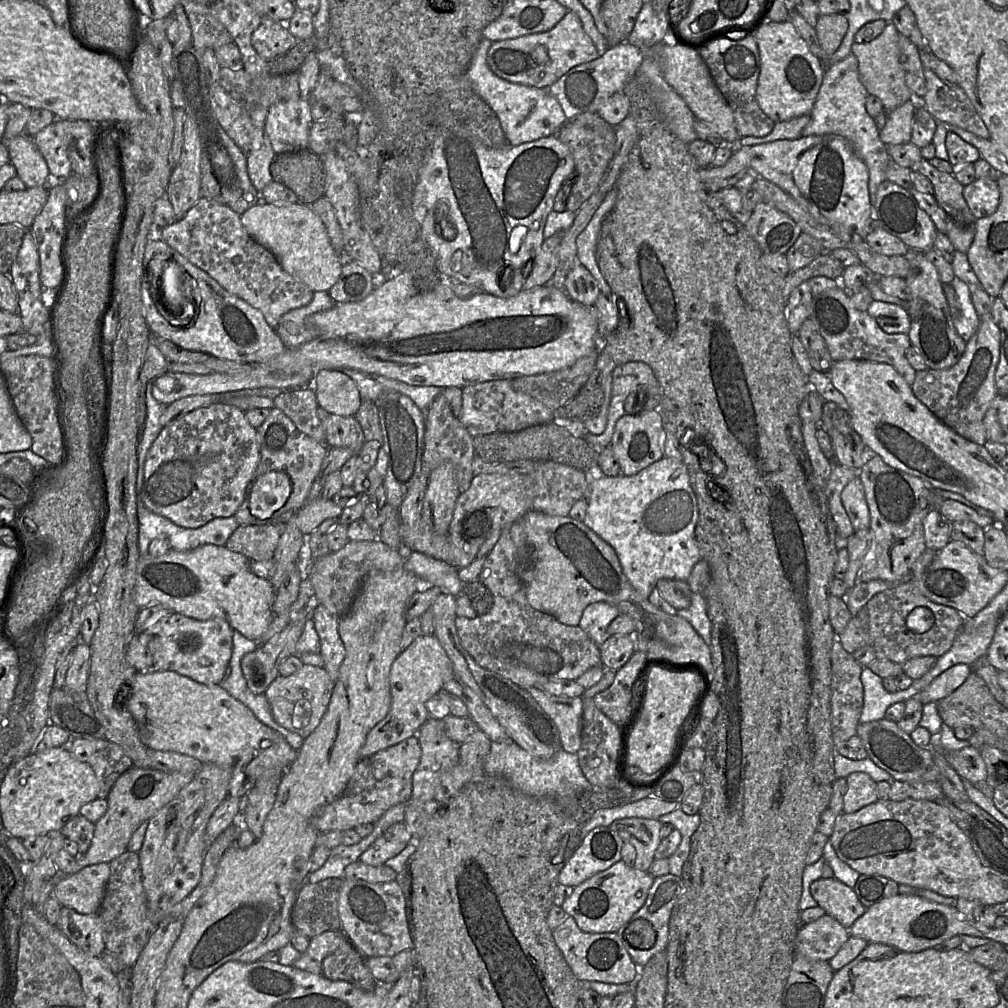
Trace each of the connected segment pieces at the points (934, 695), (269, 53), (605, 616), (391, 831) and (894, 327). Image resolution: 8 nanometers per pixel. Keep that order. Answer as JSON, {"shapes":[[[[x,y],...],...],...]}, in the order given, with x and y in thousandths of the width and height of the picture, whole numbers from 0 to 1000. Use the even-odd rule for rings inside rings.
{"shapes":[[[[948,659],[930,671],[919,683],[909,689],[915,698],[931,696],[953,681],[963,668],[959,659]]],[[[261,17],[249,35],[249,43],[254,52],[263,60],[270,60],[287,51],[294,43],[283,23],[268,17]]],[[[601,597],[584,599],[578,606],[574,622],[595,642],[604,632],[604,619],[615,610],[614,604]]],[[[394,815],[387,818],[357,849],[357,854],[368,859],[377,859],[396,847],[411,833],[403,817]]],[[[866,298],[860,307],[861,312],[880,330],[899,330],[903,326],[903,315],[898,306],[877,299]]]]}

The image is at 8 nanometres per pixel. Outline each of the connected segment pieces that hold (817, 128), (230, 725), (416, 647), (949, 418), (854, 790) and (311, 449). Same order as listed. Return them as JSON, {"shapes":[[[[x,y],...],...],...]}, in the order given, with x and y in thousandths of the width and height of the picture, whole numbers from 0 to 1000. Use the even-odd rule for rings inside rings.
{"shapes":[[[[843,53],[836,60],[822,64],[816,74],[815,83],[803,114],[781,120],[770,121],[766,130],[757,136],[735,135],[732,145],[747,145],[770,139],[788,139],[802,134],[827,133],[836,136],[861,169],[861,190],[863,202],[867,204],[870,186],[879,179],[879,168],[884,160],[880,145],[872,137],[866,117],[859,111],[858,99],[861,92],[851,73],[851,62]]],[[[173,666],[136,667],[128,680],[124,696],[135,715],[137,730],[146,742],[173,745],[192,751],[201,758],[210,757],[220,761],[230,762],[237,754],[241,756],[249,782],[240,792],[237,813],[256,832],[260,828],[262,814],[271,801],[278,774],[295,753],[296,745],[277,726],[258,716],[245,700],[231,692],[218,680],[199,679]]],[[[418,630],[399,645],[387,665],[388,698],[384,709],[364,728],[356,754],[412,730],[426,712],[423,695],[439,684],[442,672],[449,668],[448,657],[432,630]]],[[[982,313],[974,313],[968,329],[958,338],[958,345],[951,358],[940,366],[919,365],[909,368],[904,381],[909,395],[932,417],[955,435],[976,441],[979,430],[976,413],[988,394],[987,368],[992,351],[992,328]]],[[[846,766],[839,772],[836,807],[843,808],[871,794],[868,775],[858,766]]],[[[276,405],[268,406],[263,418],[254,425],[258,442],[258,457],[256,463],[247,477],[242,495],[235,505],[232,513],[237,521],[272,520],[272,516],[280,510],[290,511],[295,509],[304,499],[309,482],[317,468],[318,461],[325,449],[325,442],[300,430],[284,411]],[[268,467],[281,467],[289,475],[290,488],[285,499],[273,508],[267,515],[255,515],[248,508],[248,489],[254,476]]]]}

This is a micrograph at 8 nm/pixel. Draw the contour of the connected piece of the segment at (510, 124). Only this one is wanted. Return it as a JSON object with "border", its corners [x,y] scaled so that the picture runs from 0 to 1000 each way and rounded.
{"border":[[[479,37],[464,67],[463,77],[473,93],[494,116],[503,140],[506,144],[512,145],[553,134],[563,121],[554,99],[544,88],[509,82],[493,75],[483,63],[483,54],[488,43],[489,41]]]}

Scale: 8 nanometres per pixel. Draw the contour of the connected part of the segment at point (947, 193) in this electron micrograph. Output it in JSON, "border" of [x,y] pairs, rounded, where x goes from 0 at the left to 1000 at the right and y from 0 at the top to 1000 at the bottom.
{"border":[[[915,157],[904,169],[919,175],[927,187],[927,195],[931,203],[950,222],[964,222],[968,216],[962,209],[955,194],[956,185],[945,172],[934,170]]]}

